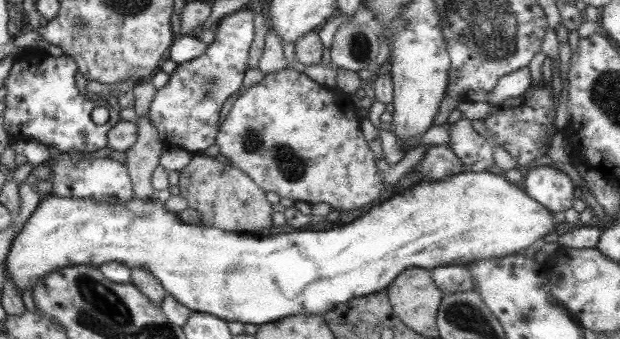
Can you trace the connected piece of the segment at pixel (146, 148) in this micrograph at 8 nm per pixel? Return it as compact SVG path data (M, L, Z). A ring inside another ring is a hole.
M138 117L134 125L137 127L137 139L124 151L123 165L127 168L131 181L132 196L147 201L155 195L150 179L153 169L158 166L158 159L165 145L159 140L149 117Z

